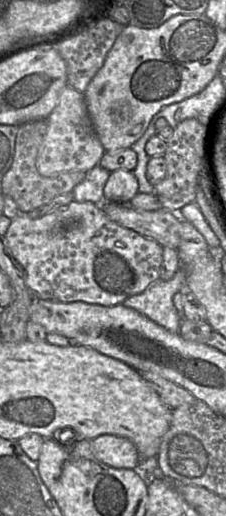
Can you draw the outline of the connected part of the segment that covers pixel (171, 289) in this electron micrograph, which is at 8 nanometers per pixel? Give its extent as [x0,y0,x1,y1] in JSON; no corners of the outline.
[122,262,190,333]

